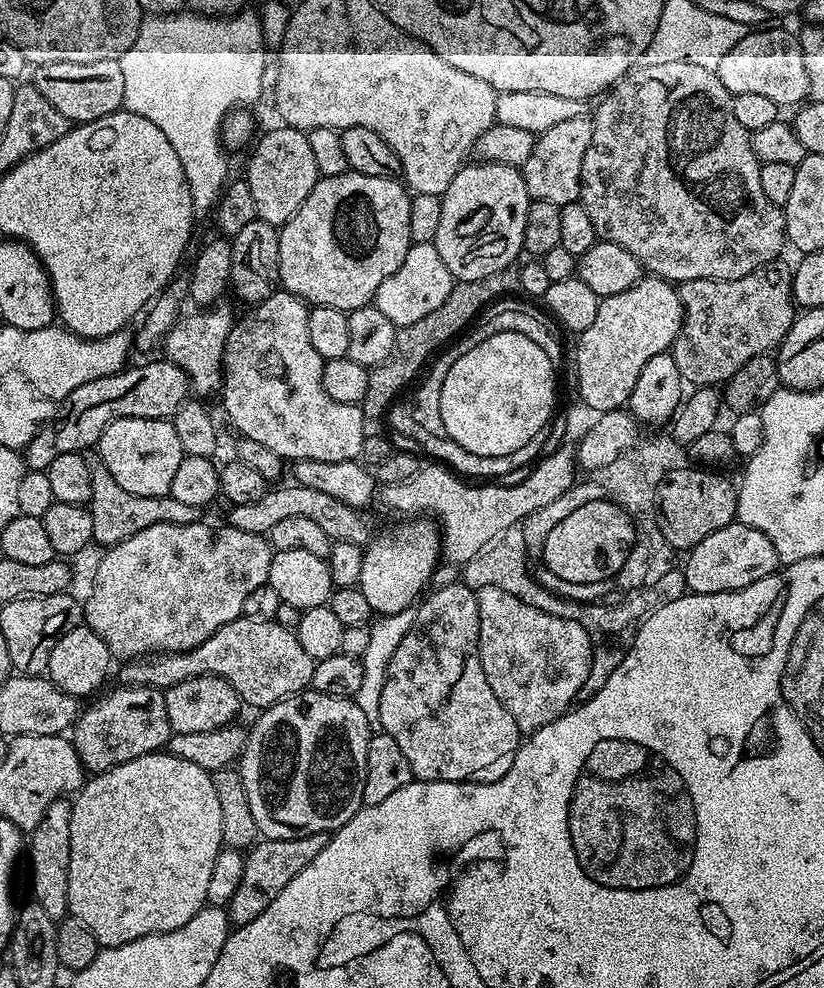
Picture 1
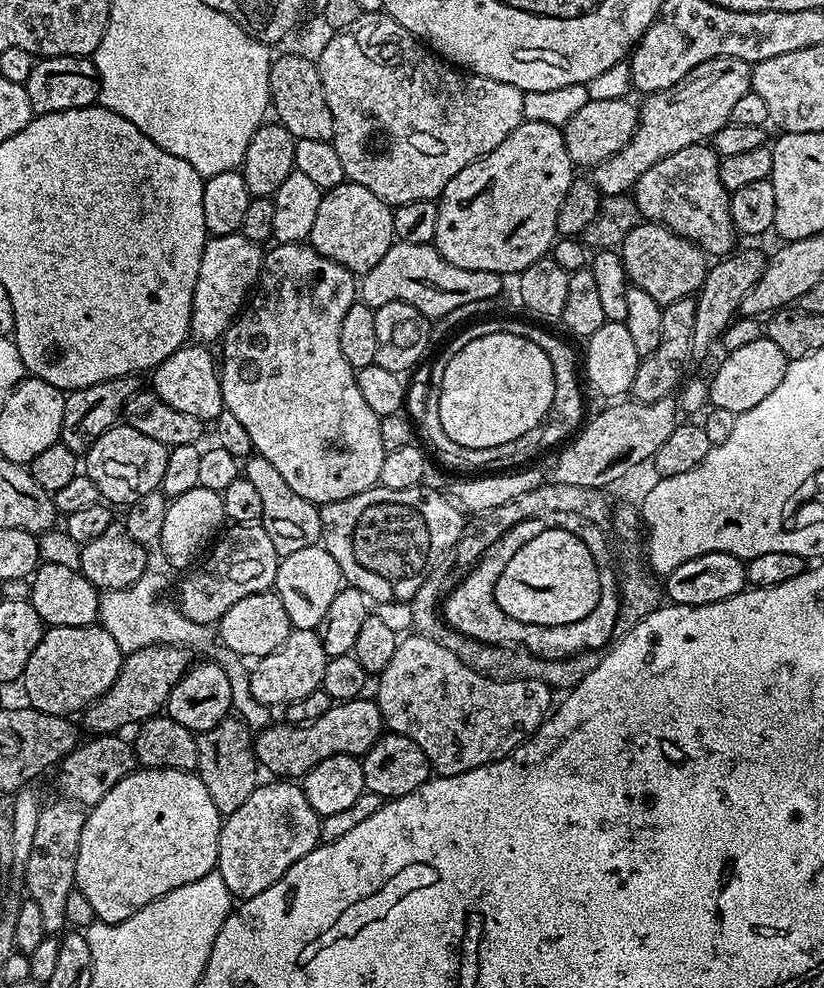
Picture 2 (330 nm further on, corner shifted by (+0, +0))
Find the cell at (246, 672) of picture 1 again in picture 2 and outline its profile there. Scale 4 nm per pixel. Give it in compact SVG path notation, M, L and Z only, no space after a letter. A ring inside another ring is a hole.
M155 644L127 653L118 678L106 694L89 704L82 713L84 724L92 734L116 734L127 724L139 725L157 715L167 705L170 690L184 677L190 667L189 649L179 644Z

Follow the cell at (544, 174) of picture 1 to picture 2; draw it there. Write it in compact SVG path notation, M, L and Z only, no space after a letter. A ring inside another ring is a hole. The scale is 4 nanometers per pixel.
M719 56L702 62L683 80L668 89L647 93L638 104L638 119L630 142L618 154L603 160L591 169L592 185L601 197L628 194L633 191L636 180L654 164L691 144L707 141L722 126L730 123L730 110L738 98L752 87L753 65L742 58Z

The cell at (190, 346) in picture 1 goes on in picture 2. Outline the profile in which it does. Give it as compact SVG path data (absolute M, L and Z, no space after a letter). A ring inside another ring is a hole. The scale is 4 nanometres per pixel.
M239 232L214 236L205 242L202 262L198 266L198 282L194 286L190 318L190 336L193 341L208 346L211 340L219 341L223 337L225 330L245 307L250 290L255 289L263 261L261 245Z

